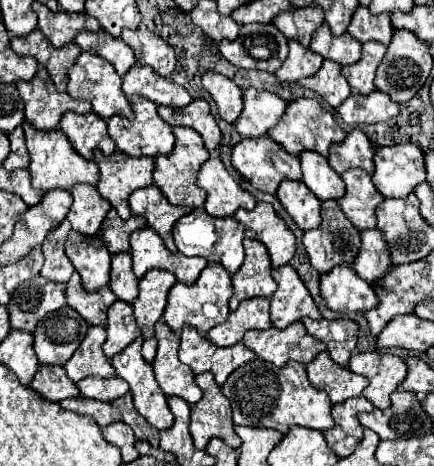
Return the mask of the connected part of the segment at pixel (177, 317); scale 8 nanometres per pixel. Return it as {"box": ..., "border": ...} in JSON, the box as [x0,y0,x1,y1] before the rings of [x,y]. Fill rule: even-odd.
{"box":[163,264,231,336],"border":[[[209,264],[201,276],[197,278],[195,284],[187,286],[177,282],[171,290],[169,290],[169,300],[163,312],[163,320],[167,322],[167,326],[175,332],[179,332],[185,324],[195,326],[203,336],[217,324],[221,324],[227,316],[229,316],[229,298],[231,298],[231,276],[229,272],[221,266],[221,264]],[[205,306],[215,306],[217,314],[207,314]]]}

